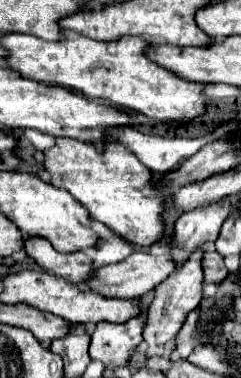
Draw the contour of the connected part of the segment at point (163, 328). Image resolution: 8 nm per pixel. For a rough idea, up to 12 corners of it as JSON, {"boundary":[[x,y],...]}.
{"boundary":[[204,250],[154,290],[144,324],[146,358],[164,356],[202,300]]}

